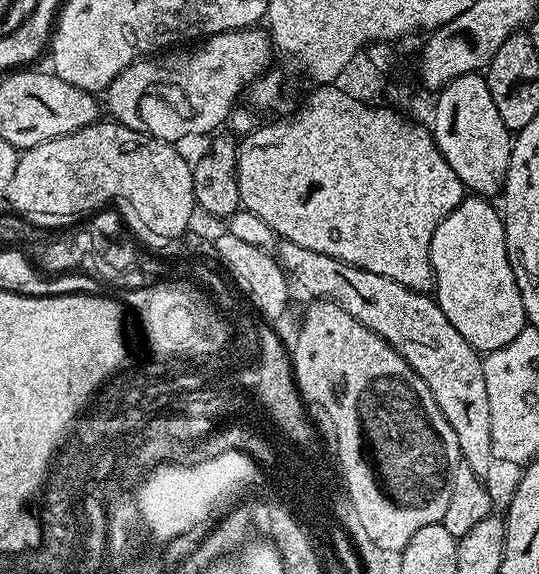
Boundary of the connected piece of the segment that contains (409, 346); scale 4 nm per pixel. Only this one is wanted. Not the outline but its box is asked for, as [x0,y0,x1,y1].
[274,239,494,477]

